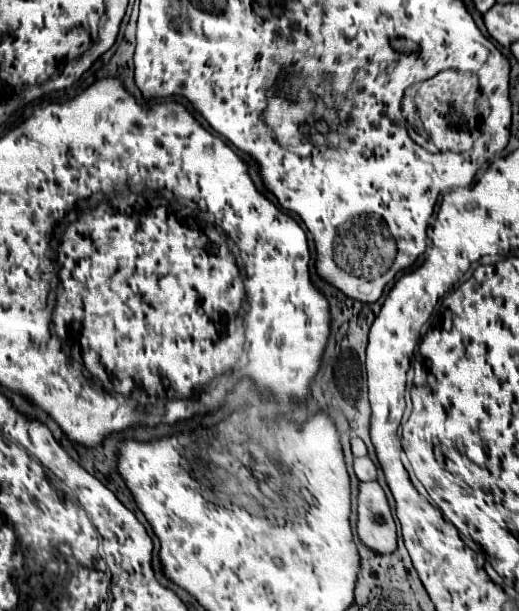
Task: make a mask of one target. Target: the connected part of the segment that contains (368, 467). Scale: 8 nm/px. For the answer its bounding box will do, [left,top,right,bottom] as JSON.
[353,457,377,481]

